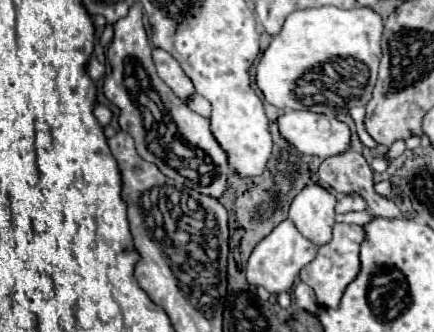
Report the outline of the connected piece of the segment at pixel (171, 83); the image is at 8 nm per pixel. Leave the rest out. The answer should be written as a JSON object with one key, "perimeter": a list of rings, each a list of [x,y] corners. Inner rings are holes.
{"perimeter":[[[154,49],[152,57],[154,57],[158,77],[176,93],[176,97],[182,103],[188,105],[192,95],[194,95],[194,87],[192,87],[192,81],[188,79],[188,75],[182,71],[180,63],[162,49]]]}

